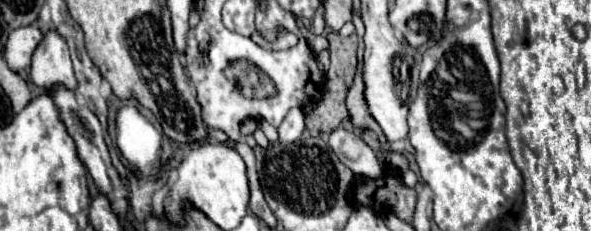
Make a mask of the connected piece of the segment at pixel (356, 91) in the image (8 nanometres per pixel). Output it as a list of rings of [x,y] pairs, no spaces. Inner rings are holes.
[[[357,69],[357,73],[355,73],[353,85],[351,85],[349,91],[347,91],[345,103],[347,103],[347,109],[349,109],[349,117],[351,117],[353,127],[375,131],[377,139],[379,139],[381,145],[383,145],[383,151],[387,151],[383,131],[381,131],[381,127],[377,125],[377,121],[375,121],[375,119],[369,115],[369,111],[367,111],[367,103],[365,103],[365,97],[363,97],[363,79],[361,79],[361,71],[359,71],[359,69]]]

